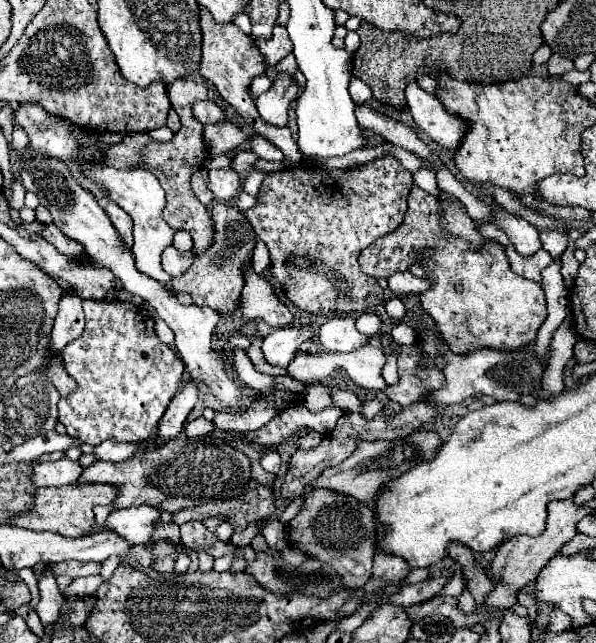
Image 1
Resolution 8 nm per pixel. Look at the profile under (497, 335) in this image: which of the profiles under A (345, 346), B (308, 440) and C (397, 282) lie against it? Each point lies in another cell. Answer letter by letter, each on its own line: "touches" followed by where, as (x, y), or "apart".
A: apart
B: apart
C: touches (396, 272)

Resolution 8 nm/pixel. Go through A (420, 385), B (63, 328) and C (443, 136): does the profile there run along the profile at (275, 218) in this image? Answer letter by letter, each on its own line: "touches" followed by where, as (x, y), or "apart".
A: apart
B: apart
C: apart

